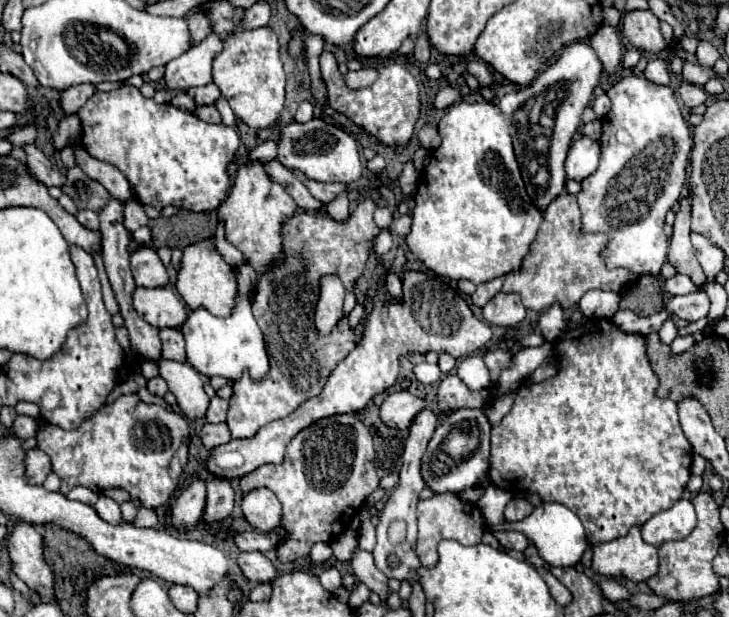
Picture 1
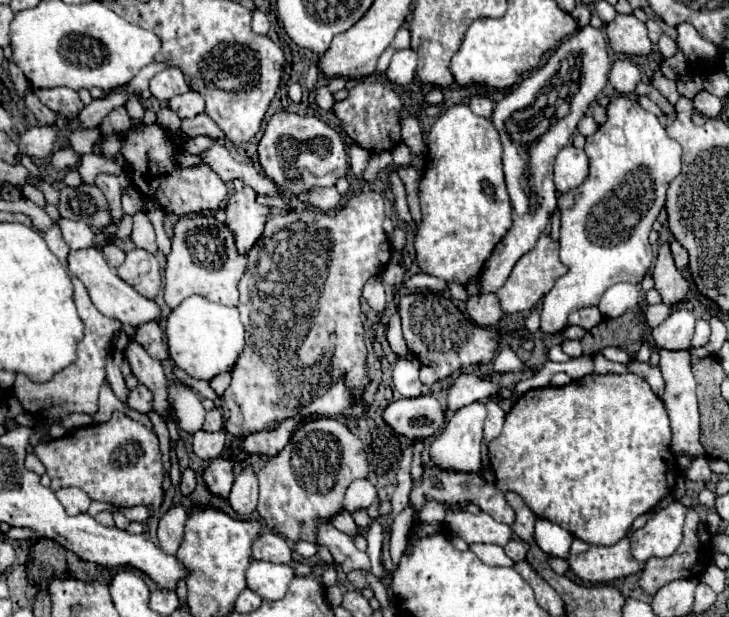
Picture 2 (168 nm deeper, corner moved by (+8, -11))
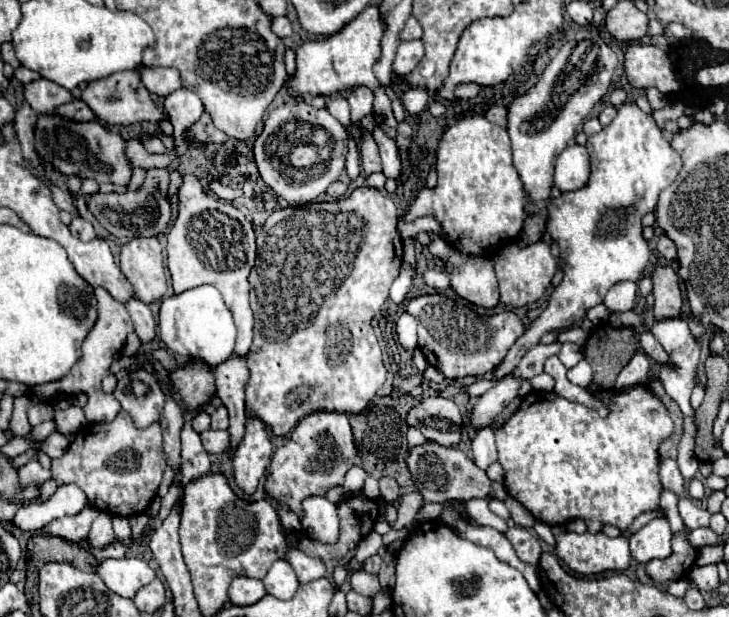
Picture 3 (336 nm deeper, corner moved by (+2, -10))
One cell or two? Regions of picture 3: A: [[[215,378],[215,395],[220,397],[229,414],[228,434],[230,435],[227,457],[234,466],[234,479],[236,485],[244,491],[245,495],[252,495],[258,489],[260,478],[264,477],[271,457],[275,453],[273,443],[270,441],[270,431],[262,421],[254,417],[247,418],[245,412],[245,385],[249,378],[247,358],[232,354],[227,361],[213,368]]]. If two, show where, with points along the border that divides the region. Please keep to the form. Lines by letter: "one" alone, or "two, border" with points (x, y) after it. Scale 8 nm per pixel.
A: two, border (247, 418), (245, 420), (243, 438), (237, 446), (232, 462)

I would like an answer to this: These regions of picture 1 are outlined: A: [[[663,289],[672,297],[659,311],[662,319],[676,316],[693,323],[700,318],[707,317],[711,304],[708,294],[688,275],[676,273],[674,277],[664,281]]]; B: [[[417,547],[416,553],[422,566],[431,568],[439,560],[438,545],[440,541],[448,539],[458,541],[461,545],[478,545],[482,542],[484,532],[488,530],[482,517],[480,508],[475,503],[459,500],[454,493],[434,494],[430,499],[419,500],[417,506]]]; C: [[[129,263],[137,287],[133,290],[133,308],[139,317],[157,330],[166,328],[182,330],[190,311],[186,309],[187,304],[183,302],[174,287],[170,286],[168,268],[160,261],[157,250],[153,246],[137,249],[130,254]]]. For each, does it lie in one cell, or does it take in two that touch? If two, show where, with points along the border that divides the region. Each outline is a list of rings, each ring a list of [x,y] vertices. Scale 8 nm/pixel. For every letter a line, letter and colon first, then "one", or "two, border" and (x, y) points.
A: two, border (700, 289), (687, 294), (672, 296)
B: one
C: two, border (169, 286), (153, 288), (137, 288)

